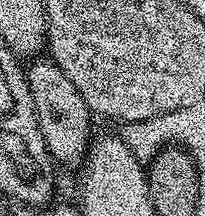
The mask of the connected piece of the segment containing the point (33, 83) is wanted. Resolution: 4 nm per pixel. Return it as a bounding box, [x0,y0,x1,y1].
[26,57,93,167]

